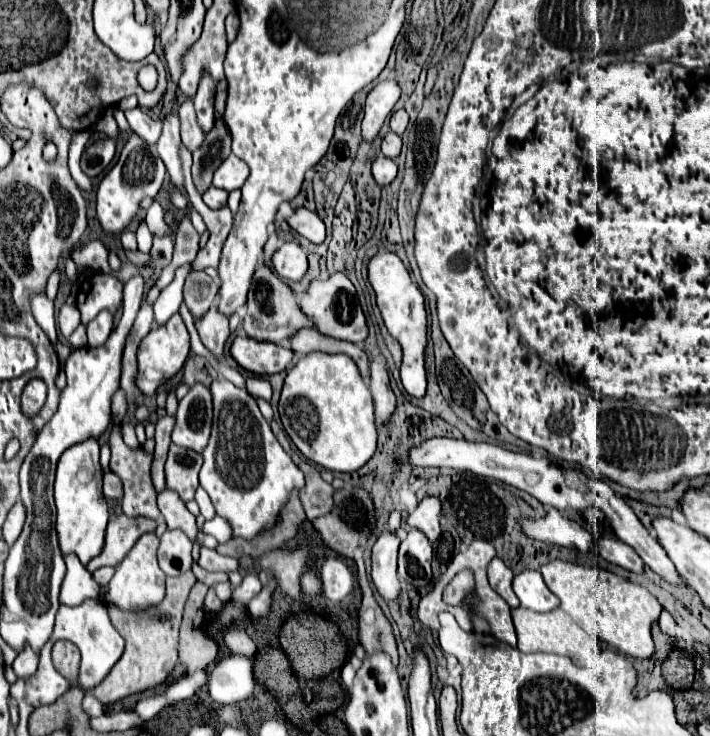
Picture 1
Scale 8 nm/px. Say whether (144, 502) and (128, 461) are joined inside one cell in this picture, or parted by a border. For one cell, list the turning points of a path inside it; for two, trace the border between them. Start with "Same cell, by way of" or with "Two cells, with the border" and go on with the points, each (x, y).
Same cell, by way of (137, 482)

